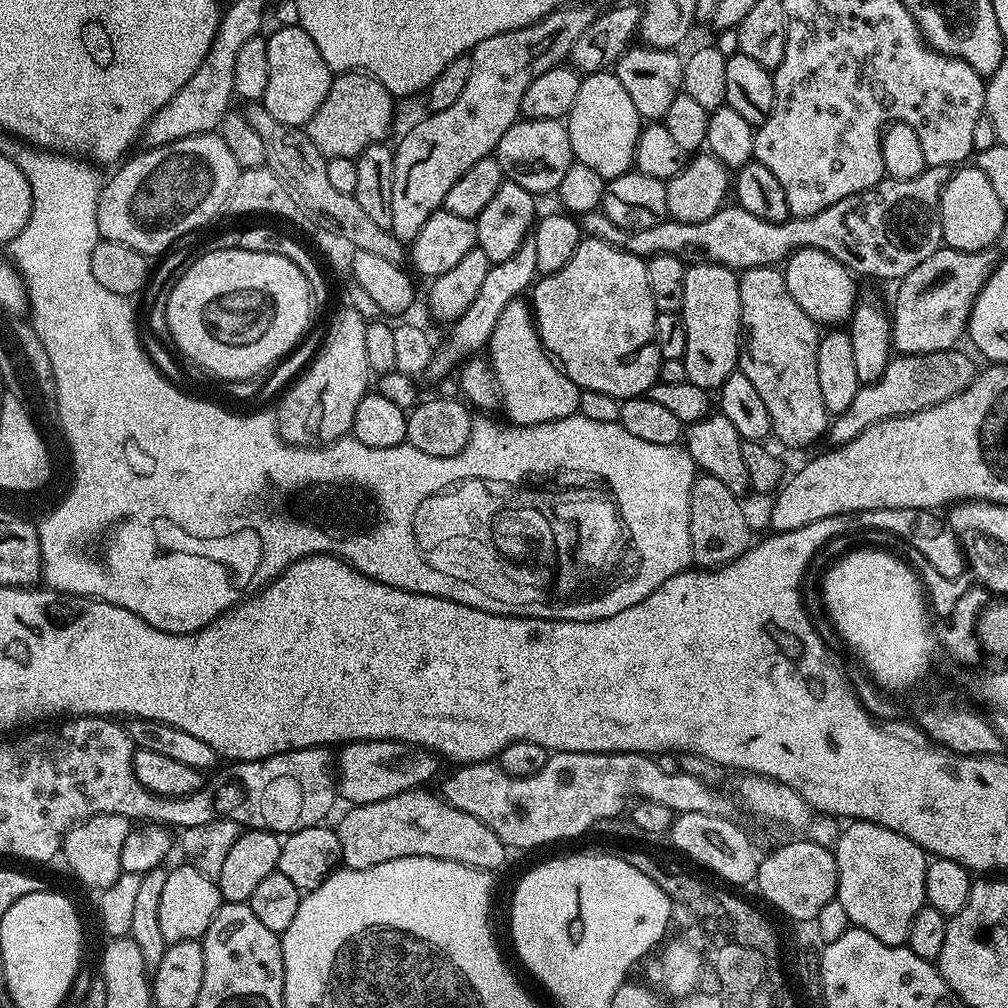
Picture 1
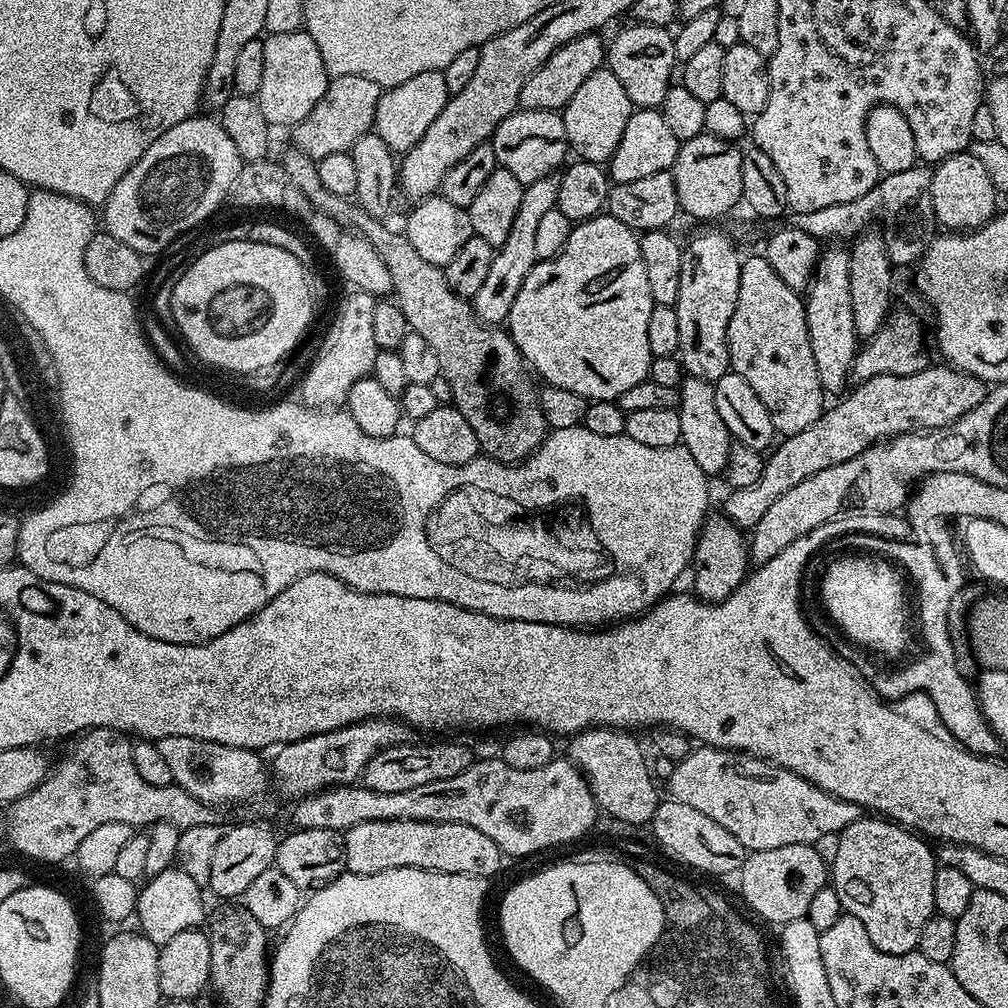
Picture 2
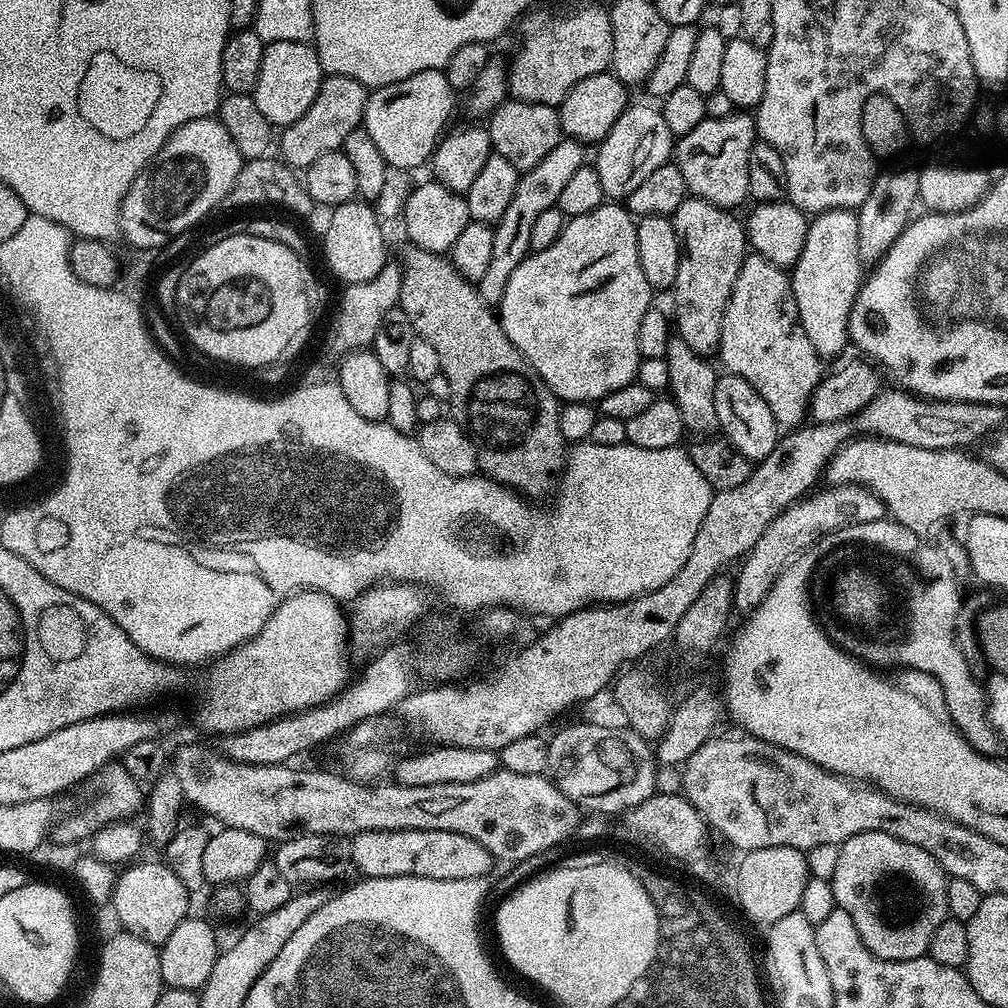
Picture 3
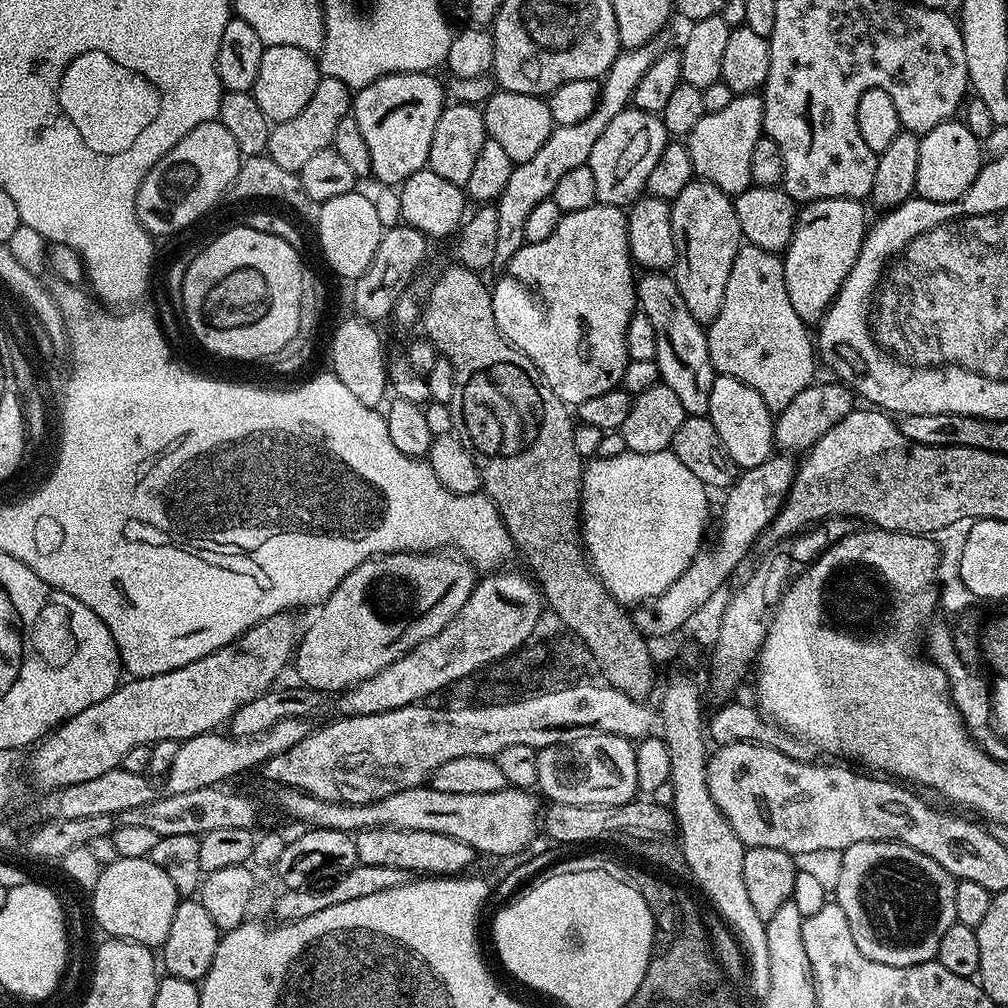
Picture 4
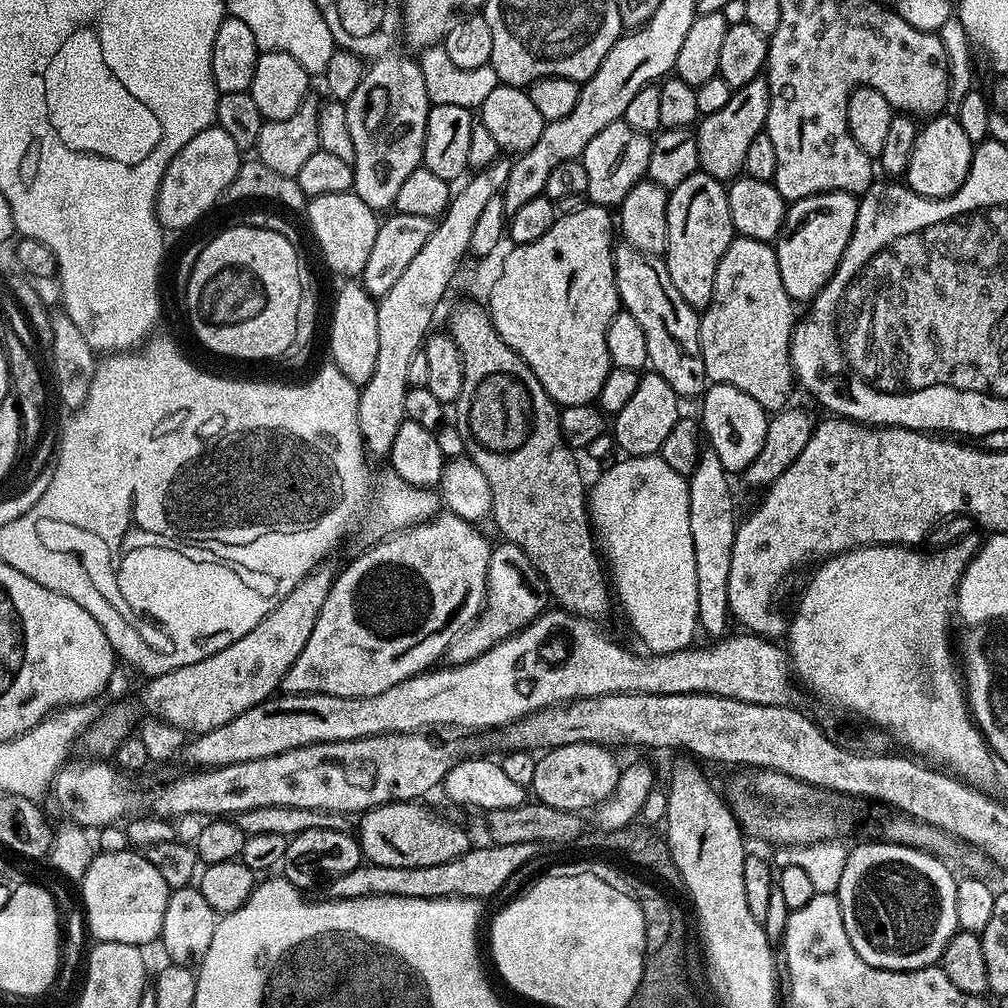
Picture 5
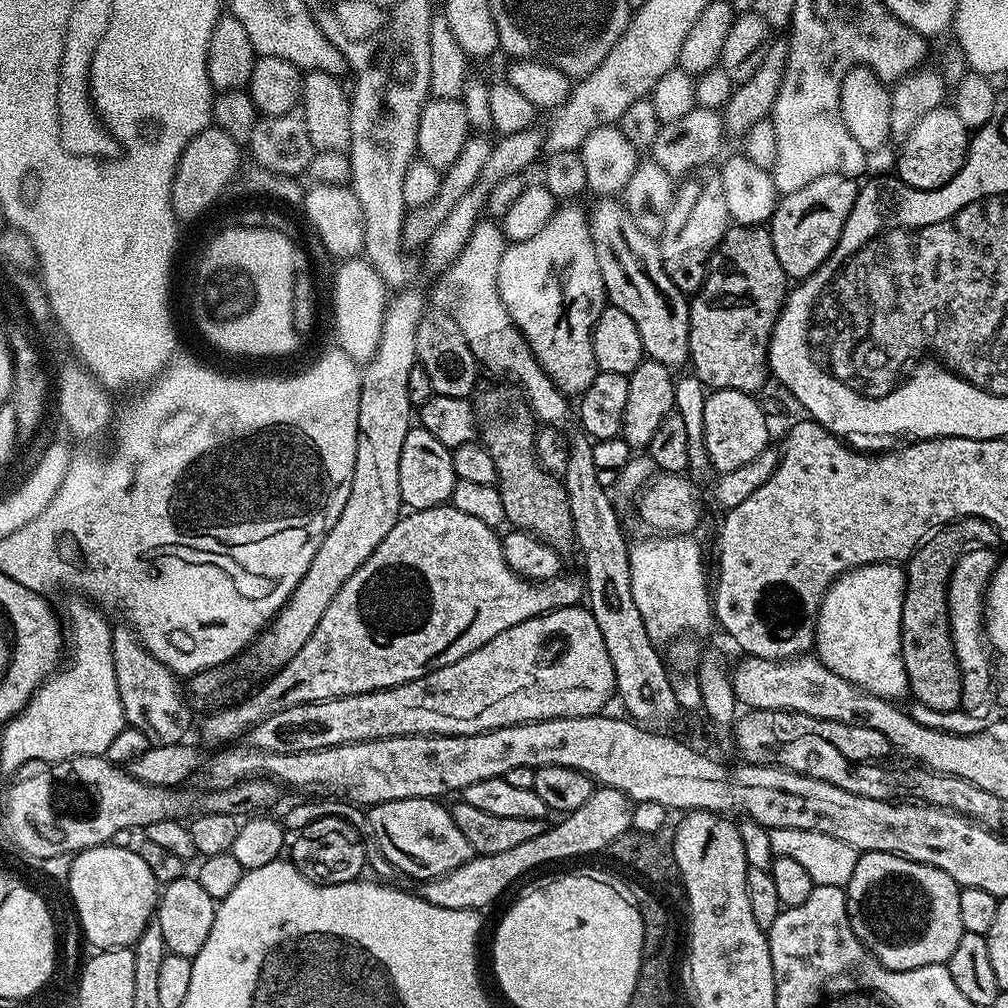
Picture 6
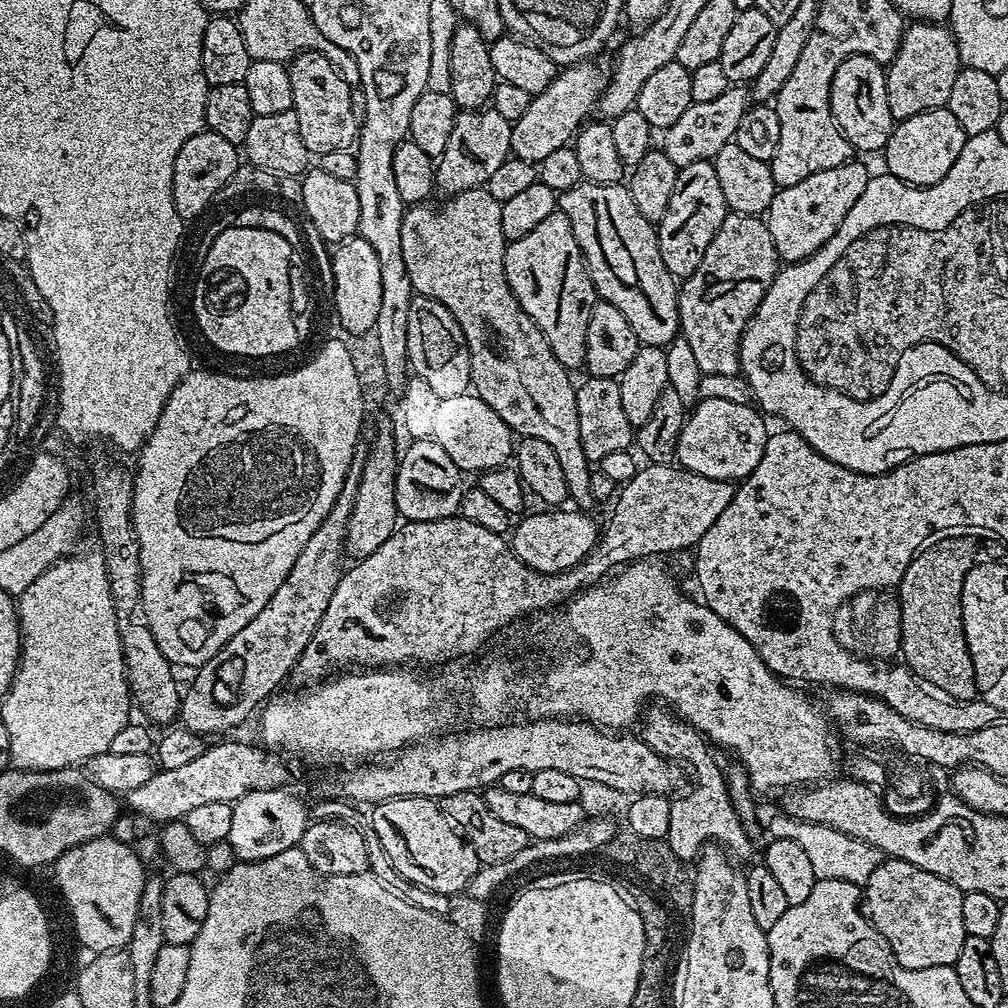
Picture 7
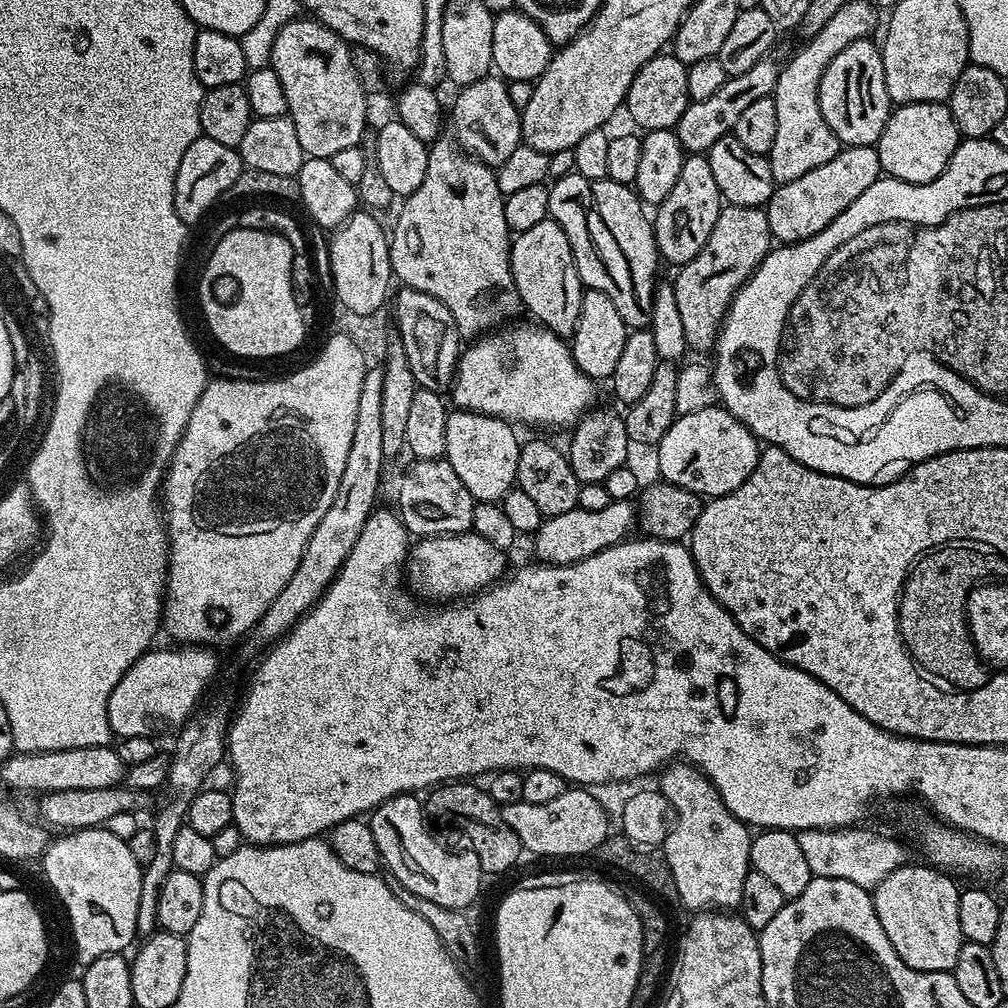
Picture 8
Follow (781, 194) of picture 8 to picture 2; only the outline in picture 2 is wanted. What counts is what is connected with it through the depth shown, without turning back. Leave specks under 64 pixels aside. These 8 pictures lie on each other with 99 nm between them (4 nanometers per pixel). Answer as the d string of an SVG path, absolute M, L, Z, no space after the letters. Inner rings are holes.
M828 246L821 251L820 260L816 263L816 275L806 289L804 300L810 350L814 350L818 378L828 394L840 391L843 393L849 387L852 363L858 351L858 337L854 330L854 306L850 298L848 253L849 249L844 246Z

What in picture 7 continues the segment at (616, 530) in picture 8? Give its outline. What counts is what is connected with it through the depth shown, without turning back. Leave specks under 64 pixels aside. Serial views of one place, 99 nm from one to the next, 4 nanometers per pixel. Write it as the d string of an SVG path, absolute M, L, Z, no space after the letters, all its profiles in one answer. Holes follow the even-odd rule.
M564 510L540 511L544 512L536 512L533 516L525 515L523 518L520 518L525 518L525 520L520 520L517 524L515 521L514 527L510 532L510 543L514 554L518 554L518 558L522 558L522 562L526 562L526 566L546 574L565 572L570 570L570 566L574 566L586 559L592 552L592 549L595 548L598 539L598 524L596 528L595 522L588 517L589 513L584 510L571 510L572 512L560 512Z

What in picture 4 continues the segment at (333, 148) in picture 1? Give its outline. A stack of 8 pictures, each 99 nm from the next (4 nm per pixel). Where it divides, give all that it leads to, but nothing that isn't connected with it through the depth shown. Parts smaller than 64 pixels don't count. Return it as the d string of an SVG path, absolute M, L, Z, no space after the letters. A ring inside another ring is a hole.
M321 75L318 86L314 90L314 98L310 98L310 102L306 102L298 114L294 114L294 118L290 118L281 124L272 124L268 134L268 151L266 153L274 162L283 169L299 174L302 166L306 166L306 162L313 154L318 154L318 150L326 150L331 148L332 139L334 138L334 130L338 130L338 122L342 122L342 118L346 118L354 108L354 92L346 86L346 82L338 82L338 78L330 78Z

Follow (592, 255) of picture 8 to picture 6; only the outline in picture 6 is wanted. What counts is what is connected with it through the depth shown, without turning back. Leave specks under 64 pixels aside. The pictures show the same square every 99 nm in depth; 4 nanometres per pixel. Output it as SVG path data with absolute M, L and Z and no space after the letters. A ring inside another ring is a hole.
M600 198L595 202L592 212L590 208L587 213L588 229L594 242L594 254L598 254L598 270L602 270L607 303L634 318L634 326L638 326L638 334L642 334L647 359L680 370L683 364L685 367L689 363L689 297L670 282L670 274L666 274L666 266L662 266L659 243L638 230L623 203L616 198Z

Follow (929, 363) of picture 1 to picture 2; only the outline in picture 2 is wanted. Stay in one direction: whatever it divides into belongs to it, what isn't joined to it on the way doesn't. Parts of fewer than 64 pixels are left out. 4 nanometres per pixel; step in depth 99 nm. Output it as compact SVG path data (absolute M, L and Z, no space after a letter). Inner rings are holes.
M939 363L914 374L878 374L869 380L859 381L856 389L853 387L840 398L845 400L838 401L833 408L832 405L825 407L814 426L806 426L806 430L798 430L798 434L783 437L779 441L781 444L777 443L771 449L772 457L769 455L765 459L762 478L758 478L754 486L729 491L729 496L724 500L723 515L733 520L741 530L751 530L762 514L766 514L766 510L770 510L770 506L786 494L786 490L798 486L798 482L806 482L810 474L819 474L830 466L838 466L838 462L850 462L850 458L889 436L945 428L947 424L970 414L970 410L986 398L989 385L969 372Z

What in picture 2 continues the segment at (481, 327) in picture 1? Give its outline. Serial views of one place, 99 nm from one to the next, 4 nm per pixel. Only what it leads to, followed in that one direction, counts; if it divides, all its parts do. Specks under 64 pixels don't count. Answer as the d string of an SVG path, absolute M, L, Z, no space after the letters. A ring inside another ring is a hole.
M559 175L538 178L538 182L527 185L522 194L522 206L518 206L518 215L514 217L514 226L501 248L496 249L494 262L490 262L490 271L482 282L478 294L471 297L470 303L476 316L484 324L500 326L510 314L510 306L514 306L514 298L518 298L518 290L522 290L522 282L526 282L526 274L536 265L534 245L538 243L538 225L542 217L558 202Z

